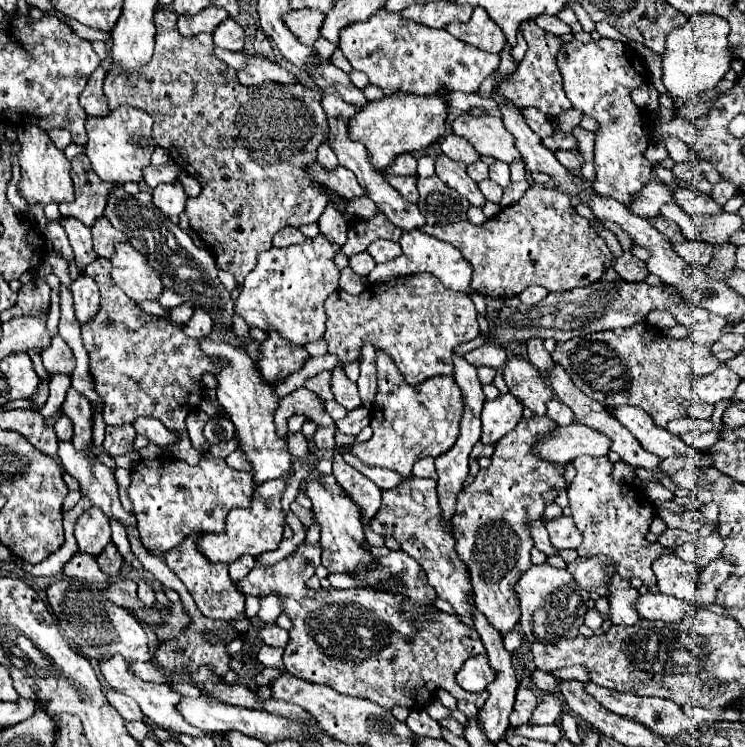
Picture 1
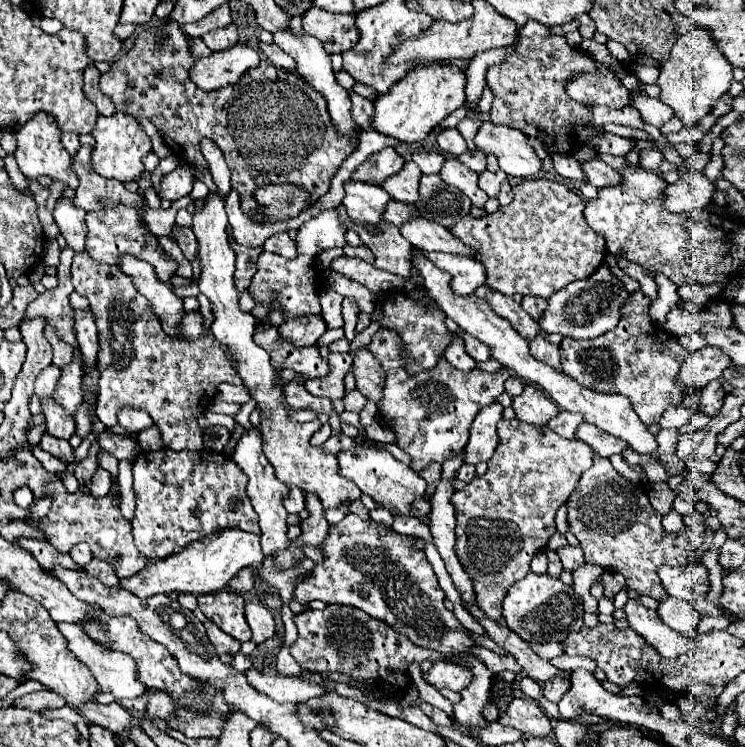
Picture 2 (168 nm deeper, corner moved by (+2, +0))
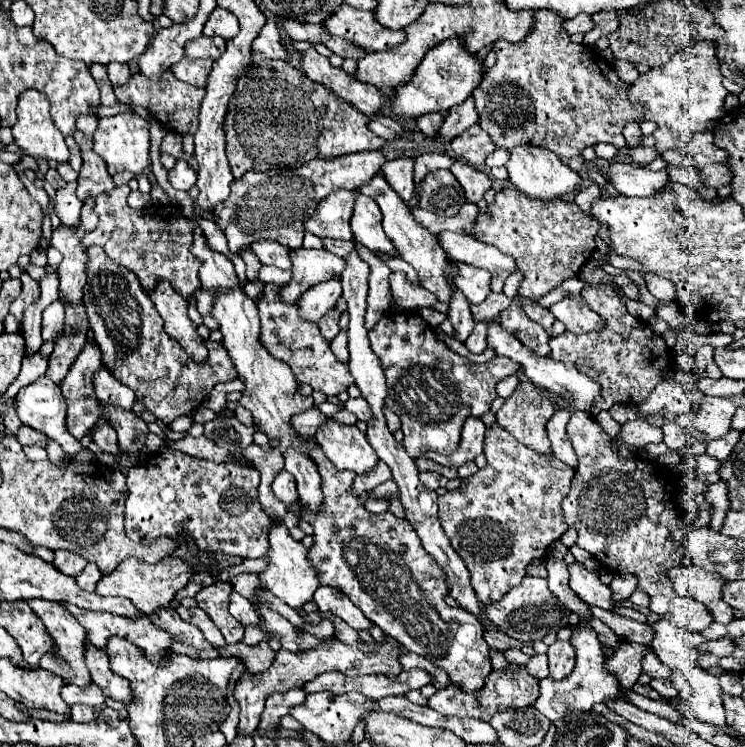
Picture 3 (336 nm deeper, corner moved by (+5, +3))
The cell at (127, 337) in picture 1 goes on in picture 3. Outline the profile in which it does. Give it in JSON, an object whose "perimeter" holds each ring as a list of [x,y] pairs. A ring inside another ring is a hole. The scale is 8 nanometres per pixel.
{"perimeter":[[[102,247],[88,249],[86,275],[88,281],[84,287],[84,307],[94,331],[94,339],[102,351],[104,367],[120,383],[130,387],[138,401],[166,425],[176,417],[198,409],[216,383],[238,377],[226,349],[216,341],[206,341],[206,363],[194,363],[180,343],[170,339],[162,329],[162,319],[148,293],[142,289],[138,277],[126,267],[118,267],[118,263],[108,259]]]}

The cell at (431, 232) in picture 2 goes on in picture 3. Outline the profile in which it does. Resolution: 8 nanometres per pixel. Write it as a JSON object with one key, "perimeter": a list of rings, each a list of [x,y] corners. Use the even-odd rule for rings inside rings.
{"perimeter":[[[444,231],[444,233],[438,233],[436,239],[438,239],[438,245],[446,251],[448,259],[456,259],[462,263],[488,269],[492,273],[492,283],[490,283],[492,293],[502,291],[506,277],[516,269],[512,257],[504,255],[498,247],[478,241],[472,235]]]}

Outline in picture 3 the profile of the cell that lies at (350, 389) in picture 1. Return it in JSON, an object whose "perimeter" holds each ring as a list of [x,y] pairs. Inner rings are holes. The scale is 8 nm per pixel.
{"perimeter":[[[362,397],[348,399],[348,401],[344,403],[344,409],[348,409],[350,413],[354,413],[360,421],[370,421],[370,417],[372,417],[372,411],[370,411],[366,399],[362,399]]]}

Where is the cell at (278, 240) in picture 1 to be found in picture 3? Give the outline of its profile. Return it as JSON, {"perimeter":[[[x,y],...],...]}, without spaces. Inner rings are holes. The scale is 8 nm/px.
{"perimeter":[[[262,239],[252,245],[252,251],[258,255],[262,265],[274,265],[280,269],[290,269],[290,247],[282,247],[282,243],[274,243],[272,239]]]}

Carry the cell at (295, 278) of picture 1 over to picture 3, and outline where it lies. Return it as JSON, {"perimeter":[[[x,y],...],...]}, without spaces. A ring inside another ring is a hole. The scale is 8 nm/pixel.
{"perimeter":[[[336,191],[322,199],[318,203],[314,215],[306,219],[306,231],[320,235],[320,237],[332,237],[332,239],[344,239],[352,241],[350,231],[350,217],[354,207],[354,191]]]}

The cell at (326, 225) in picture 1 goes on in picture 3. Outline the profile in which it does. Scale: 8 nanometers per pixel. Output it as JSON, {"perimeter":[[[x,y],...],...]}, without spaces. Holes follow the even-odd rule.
{"perimeter":[[[354,241],[358,257],[370,265],[368,278],[368,296],[366,311],[366,329],[372,329],[374,323],[390,309],[392,305],[392,291],[388,285],[388,275],[392,273],[370,249],[366,249],[362,243]]]}

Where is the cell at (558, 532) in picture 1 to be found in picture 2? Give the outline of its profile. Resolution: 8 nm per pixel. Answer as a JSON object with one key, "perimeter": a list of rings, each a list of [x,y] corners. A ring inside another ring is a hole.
{"perimeter":[[[565,546],[559,550],[559,558],[563,562],[563,568],[569,570],[569,572],[575,572],[577,568],[581,568],[585,564],[585,558],[583,558],[583,552],[581,552],[581,546]]]}

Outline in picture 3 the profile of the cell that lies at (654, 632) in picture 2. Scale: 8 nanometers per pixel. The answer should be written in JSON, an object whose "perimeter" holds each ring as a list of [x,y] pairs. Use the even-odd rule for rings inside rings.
{"perimeter":[[[660,619],[650,627],[654,629],[654,639],[652,639],[650,647],[654,649],[656,657],[666,667],[670,667],[670,671],[672,671],[670,681],[678,689],[678,697],[690,706],[698,721],[704,721],[704,723],[710,723],[716,727],[726,727],[726,717],[722,711],[722,689],[720,689],[718,677],[712,673],[702,673],[702,669],[698,665],[696,647],[690,645],[688,633],[682,631],[680,627],[674,627],[674,623],[670,623],[668,619]]]}

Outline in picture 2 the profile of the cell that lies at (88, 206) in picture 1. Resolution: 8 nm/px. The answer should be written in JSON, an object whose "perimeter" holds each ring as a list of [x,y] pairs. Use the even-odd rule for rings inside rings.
{"perimeter":[[[81,146],[77,156],[73,158],[73,170],[79,176],[79,188],[73,198],[75,206],[83,210],[101,210],[105,206],[113,206],[113,202],[121,202],[135,210],[141,210],[141,196],[137,192],[129,192],[121,182],[103,178],[93,170],[91,164],[93,146]]]}

